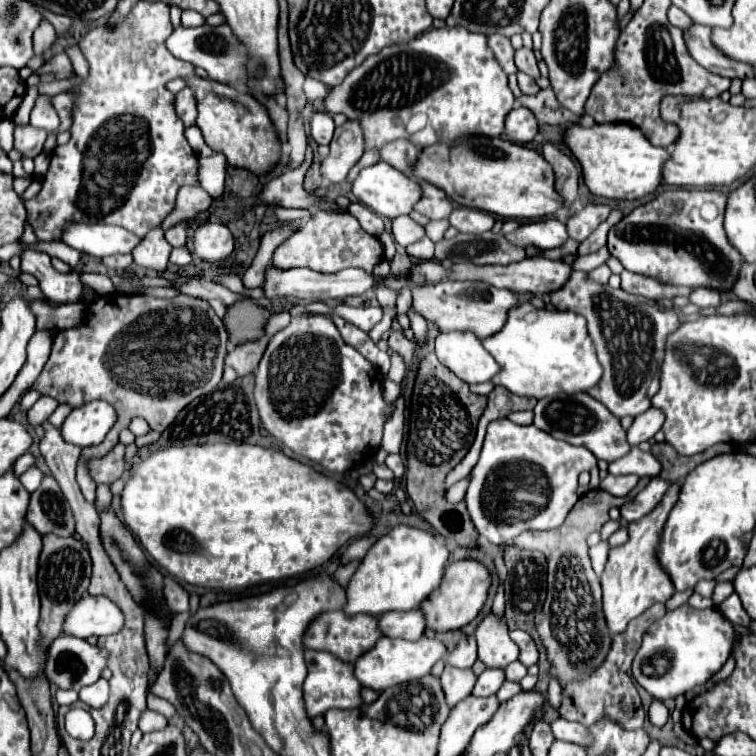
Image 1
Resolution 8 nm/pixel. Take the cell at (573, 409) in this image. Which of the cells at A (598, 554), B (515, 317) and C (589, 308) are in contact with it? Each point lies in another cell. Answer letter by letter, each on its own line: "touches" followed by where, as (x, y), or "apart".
A: apart
B: touches (563, 395)
C: touches (603, 405)

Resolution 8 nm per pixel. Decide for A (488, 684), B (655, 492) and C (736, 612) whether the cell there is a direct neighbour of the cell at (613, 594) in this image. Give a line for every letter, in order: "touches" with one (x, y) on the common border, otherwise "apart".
A: apart
B: touches (654, 507)
C: apart

